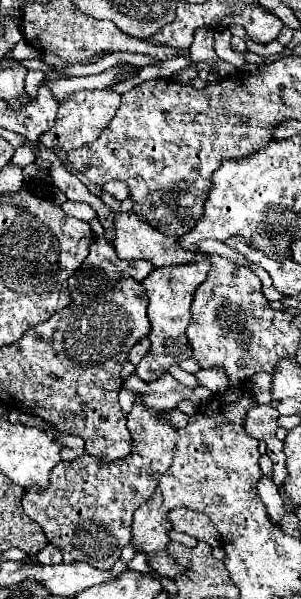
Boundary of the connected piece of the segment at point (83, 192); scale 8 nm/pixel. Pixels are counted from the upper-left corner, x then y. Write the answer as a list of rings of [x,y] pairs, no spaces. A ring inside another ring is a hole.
[[[41,148],[41,150],[37,150],[37,156],[41,156],[43,160],[49,162],[49,170],[51,170],[51,176],[53,176],[53,180],[55,180],[55,186],[57,186],[59,190],[63,190],[69,200],[87,202],[91,208],[97,210],[97,214],[99,214],[101,218],[107,218],[107,216],[109,216],[105,204],[103,204],[97,196],[93,196],[93,194],[81,184],[81,180],[79,180],[75,174],[71,174],[71,172],[63,166],[61,158],[59,158],[53,150]]]

